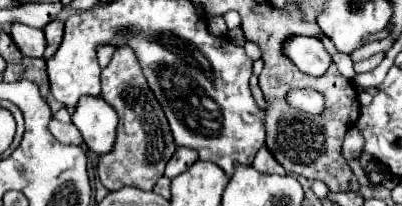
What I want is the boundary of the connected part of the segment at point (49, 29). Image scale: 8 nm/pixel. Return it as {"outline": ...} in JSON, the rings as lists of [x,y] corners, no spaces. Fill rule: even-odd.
{"outline":[[[59,20],[49,22],[49,24],[43,28],[43,32],[45,32],[45,36],[47,36],[45,58],[49,58],[49,56],[53,56],[53,54],[57,52],[59,44],[61,44],[61,40],[63,40],[63,22],[59,22]]]}

